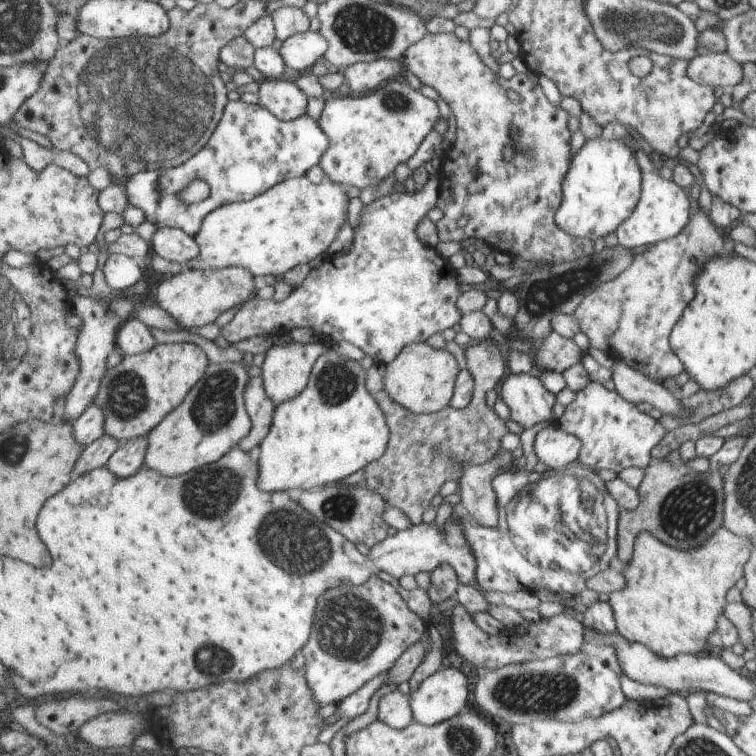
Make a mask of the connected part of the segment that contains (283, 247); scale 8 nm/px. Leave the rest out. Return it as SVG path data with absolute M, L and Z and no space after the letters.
M327 174L320 184L312 182L307 177L290 178L281 184L276 184L272 190L253 200L222 206L205 218L202 231L198 232L196 240L200 244L202 254L190 262L190 270L246 268L261 279L266 275L283 277L290 270L303 264L309 264L330 250L330 246L336 242L338 234L342 232L342 226L348 220L346 218L348 194L342 188L342 185L336 184Z

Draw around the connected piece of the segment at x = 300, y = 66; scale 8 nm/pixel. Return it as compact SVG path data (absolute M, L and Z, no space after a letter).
M318 32L301 33L286 40L281 48L287 66L300 71L301 74L313 68L320 58L327 56L330 50L329 41Z

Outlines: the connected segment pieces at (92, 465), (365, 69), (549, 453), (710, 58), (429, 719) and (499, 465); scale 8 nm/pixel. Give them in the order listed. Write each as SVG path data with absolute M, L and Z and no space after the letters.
M108 433L94 444L87 446L78 461L76 478L109 465L112 456L116 454L121 446L122 443Z
M378 58L374 62L350 65L344 70L343 82L349 86L350 95L362 96L382 86L386 81L400 78L402 64L398 60Z
M551 424L538 432L534 451L539 462L550 469L567 469L577 465L580 439Z
M707 53L689 61L689 77L697 84L712 87L737 87L742 79L742 66L724 53Z
M447 663L409 694L413 720L435 726L453 719L468 700L468 678Z
M502 450L501 455L484 465L474 465L470 462L462 464L458 492L465 515L472 516L489 528L500 526L492 480L504 466L511 466L513 463L512 452Z

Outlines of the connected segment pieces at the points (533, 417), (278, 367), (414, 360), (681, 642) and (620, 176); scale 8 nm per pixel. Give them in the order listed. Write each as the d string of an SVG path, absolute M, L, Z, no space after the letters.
M535 372L510 374L502 384L502 400L510 409L510 420L517 422L523 430L530 429L541 422L551 422L552 406L556 402L554 393L545 388Z
M320 340L316 344L300 344L293 341L288 346L273 346L267 352L267 359L262 364L262 376L265 378L265 386L270 398L278 407L294 400L296 396L306 391L306 388L310 386L312 370L316 367L318 360L328 351L326 344Z
M426 342L410 344L393 363L385 366L384 390L394 401L412 413L424 415L442 410L444 406L448 406L456 391L454 382L457 382L456 376L459 376L456 358L448 350L436 350Z
M728 527L720 528L710 544L684 550L670 548L652 533L642 532L633 558L622 571L627 583L621 591L609 594L616 631L663 657L706 652L708 637L724 612L726 592L744 576L753 548L748 537L733 533Z
M596 136L585 142L570 162L569 172L562 180L564 199L556 215L557 225L570 236L595 241L617 231L633 215L640 201L642 172L636 162L632 138L628 140L630 142Z

